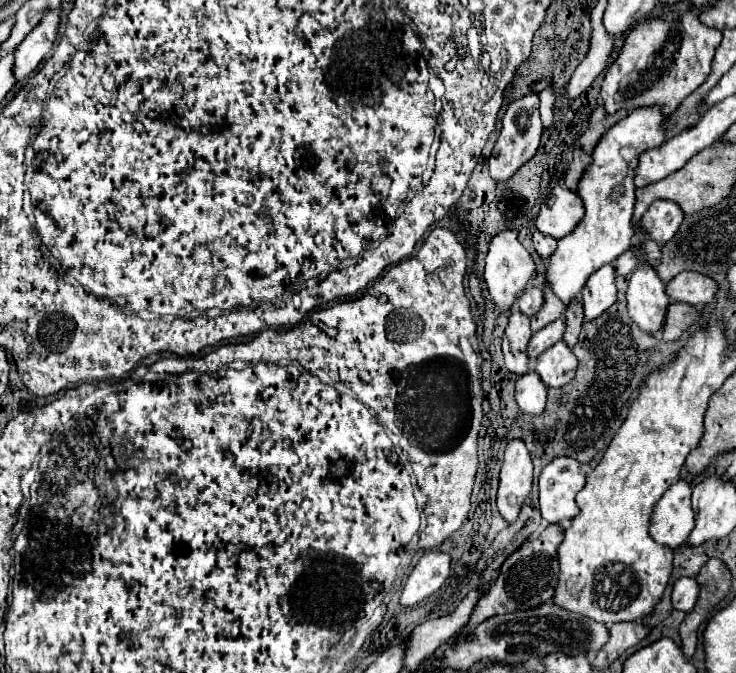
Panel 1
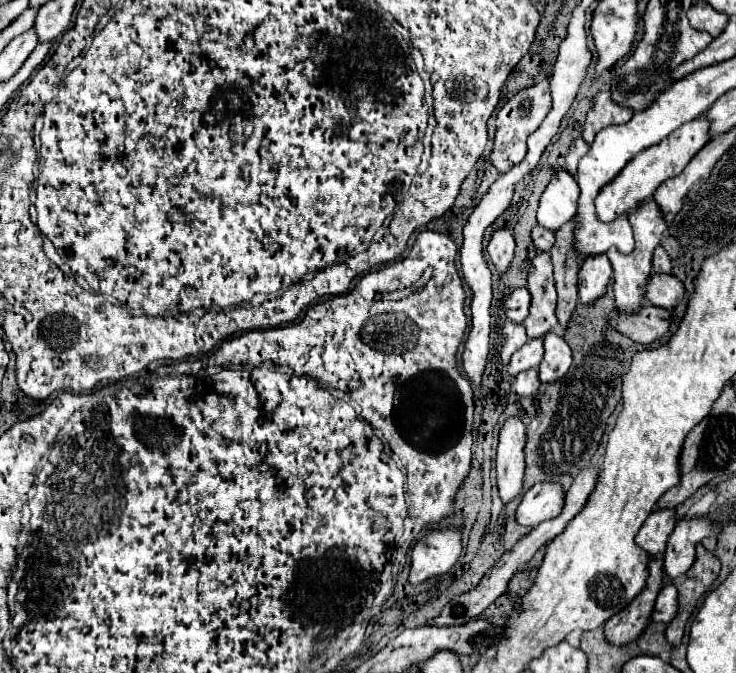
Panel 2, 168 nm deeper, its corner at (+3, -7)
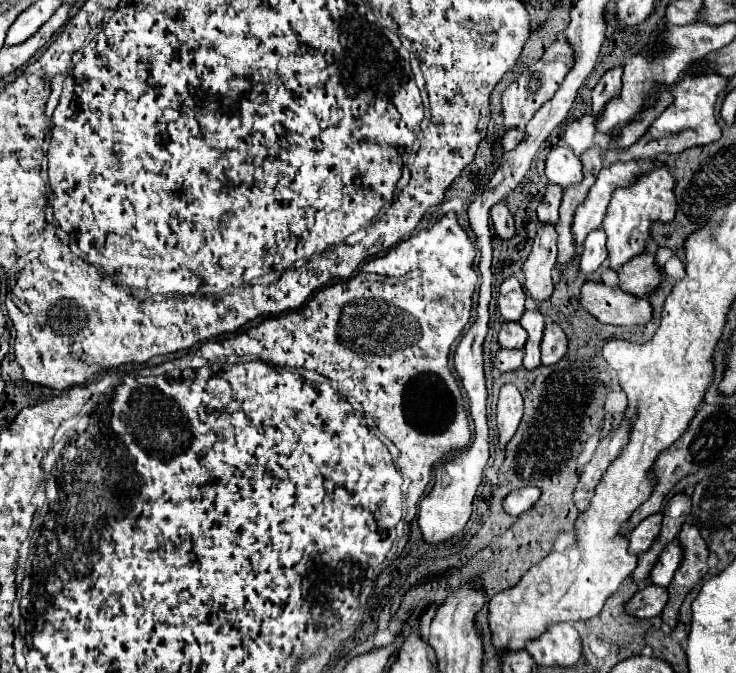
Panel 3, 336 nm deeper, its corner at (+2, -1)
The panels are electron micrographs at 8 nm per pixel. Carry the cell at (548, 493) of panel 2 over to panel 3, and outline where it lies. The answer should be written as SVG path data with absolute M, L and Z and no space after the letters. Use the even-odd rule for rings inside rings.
M520 488L520 490L514 490L510 492L506 498L504 498L504 510L510 514L510 516L520 516L524 512L528 512L530 508L534 508L534 504L538 502L542 490L540 488Z

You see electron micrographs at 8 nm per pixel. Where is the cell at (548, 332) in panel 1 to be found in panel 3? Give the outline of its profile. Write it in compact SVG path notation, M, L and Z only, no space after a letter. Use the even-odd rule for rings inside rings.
M498 350L498 354L492 358L494 368L500 372L514 372L516 368L522 366L524 350Z

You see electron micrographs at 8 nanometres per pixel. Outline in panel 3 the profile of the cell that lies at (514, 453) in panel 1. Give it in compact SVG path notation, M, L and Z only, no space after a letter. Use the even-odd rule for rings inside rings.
M506 384L500 388L500 398L498 398L498 444L500 450L506 452L506 444L518 430L518 424L524 414L524 404L518 388L512 384Z

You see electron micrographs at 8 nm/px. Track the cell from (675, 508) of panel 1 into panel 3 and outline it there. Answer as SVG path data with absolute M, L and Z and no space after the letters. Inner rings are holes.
M658 512L658 514L652 514L652 516L644 518L644 520L630 532L630 546L628 546L628 550L630 550L632 554L646 552L646 550L652 546L654 538L656 538L658 532L660 532L662 518L664 518L664 516L662 516L660 512Z

